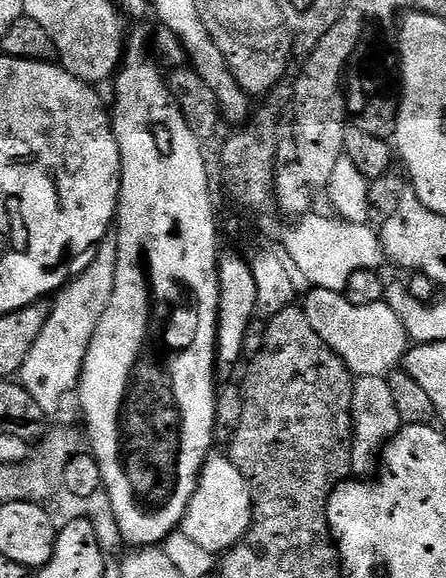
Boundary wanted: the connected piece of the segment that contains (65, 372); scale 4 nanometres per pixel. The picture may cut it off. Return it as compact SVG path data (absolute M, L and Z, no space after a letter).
M116 236L104 237L100 245L96 246L93 255L93 262L70 285L68 282L56 294L57 302L55 300L52 302L47 323L43 331L39 331L39 337L35 339L19 374L19 384L27 390L31 399L35 399L35 403L39 403L39 407L43 407L46 415L52 414L53 409L60 407L61 400L68 393L70 396L76 390L77 383L81 380L81 368L85 362L87 347L91 343L91 335L95 335L95 327L99 327L99 319L103 319L103 311L107 311L107 303L111 303L111 291L115 287L115 267L117 266Z

